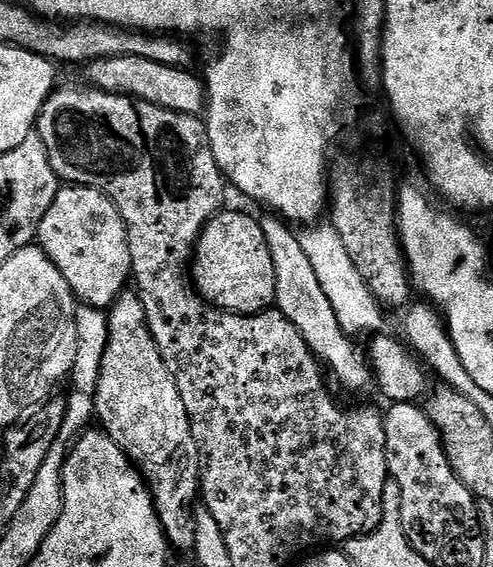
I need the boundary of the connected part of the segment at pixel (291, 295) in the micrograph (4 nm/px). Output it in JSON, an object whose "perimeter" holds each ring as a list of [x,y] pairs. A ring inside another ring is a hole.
{"perimeter":[[[269,214],[260,221],[262,233],[265,234],[266,244],[270,248],[273,258],[274,293],[276,309],[287,320],[292,322],[298,332],[305,339],[310,350],[326,367],[335,374],[340,384],[355,392],[372,385],[373,375],[368,357],[364,349],[355,348],[352,337],[344,332],[336,318],[336,314],[319,286],[317,274],[309,258],[303,252],[299,236],[291,233],[290,225],[276,215]],[[330,367],[330,368],[329,368]]]}

